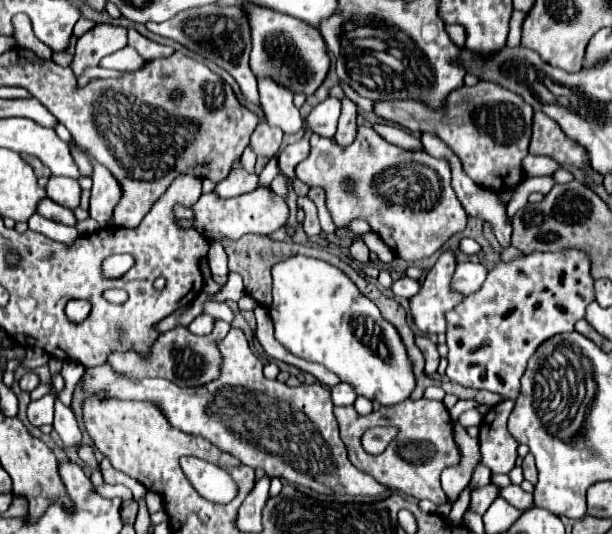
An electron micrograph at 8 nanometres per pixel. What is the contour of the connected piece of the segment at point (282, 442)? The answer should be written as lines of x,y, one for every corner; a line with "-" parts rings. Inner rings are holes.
232,328
228,336
218,344
220,352
224,356
222,374
218,380
198,386
198,388
178,388
168,380
160,378
126,378
112,370
110,364
86,368
82,378
82,390
88,394
104,392
106,396
120,398
120,400
140,400
140,402
154,402
158,404
162,414
166,414
166,420
194,436
204,436
212,444
216,444
220,450
234,454
242,464
256,468
262,468
270,478
278,476
292,484
308,486
320,494
350,494
350,496
378,496
384,492
384,486
370,478
366,472
354,468
346,456
346,448
338,434
338,422
334,418
332,402
330,402
330,390
322,384
300,384
296,388
290,388
286,384
274,382
264,378
262,374
262,362
252,354
248,340
242,330

